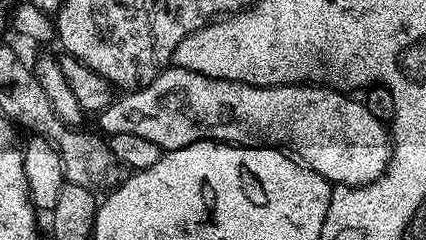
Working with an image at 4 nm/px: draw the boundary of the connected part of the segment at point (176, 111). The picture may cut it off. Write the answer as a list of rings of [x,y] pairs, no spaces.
[[[170,66],[158,72],[151,83],[113,99],[96,117],[96,127],[106,137],[136,134],[138,138],[148,138],[163,150],[191,146],[200,140],[219,140],[223,144],[235,144],[242,148],[275,148],[278,153],[291,157],[303,167],[315,170],[333,186],[347,184],[357,188],[382,176],[393,153],[393,141],[386,121],[372,113],[361,100],[352,100],[329,88],[308,88],[305,84],[297,83],[262,83],[257,86],[261,88],[252,88],[249,82],[215,80],[191,70]]]

